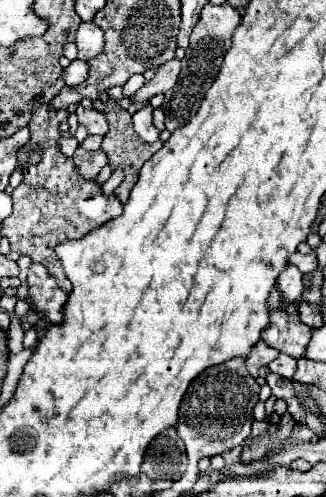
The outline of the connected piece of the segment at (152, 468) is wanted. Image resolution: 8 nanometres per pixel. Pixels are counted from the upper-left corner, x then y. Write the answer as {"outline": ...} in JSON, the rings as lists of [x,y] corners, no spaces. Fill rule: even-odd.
{"outline":[[[167,429],[159,433],[157,439],[151,441],[141,471],[149,479],[169,479],[177,481],[183,477],[187,469],[187,453],[185,443],[177,437],[175,429]]]}

